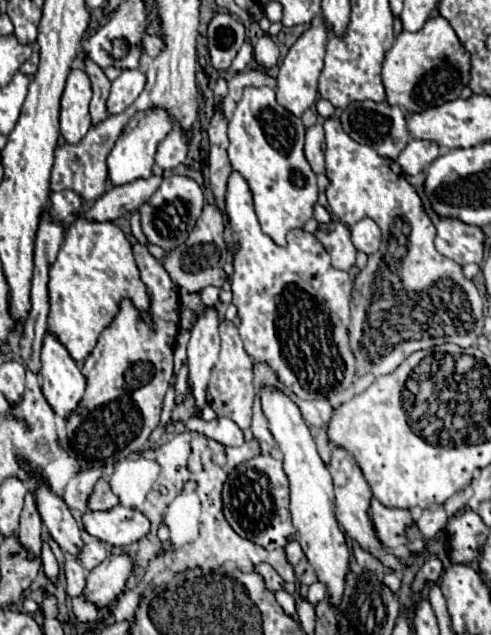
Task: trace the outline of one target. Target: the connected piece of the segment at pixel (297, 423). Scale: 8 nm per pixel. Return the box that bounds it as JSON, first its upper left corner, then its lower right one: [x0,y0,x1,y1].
[259,386,349,608]

